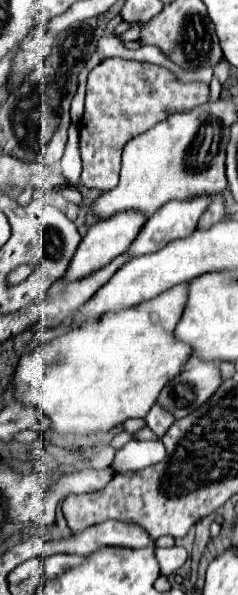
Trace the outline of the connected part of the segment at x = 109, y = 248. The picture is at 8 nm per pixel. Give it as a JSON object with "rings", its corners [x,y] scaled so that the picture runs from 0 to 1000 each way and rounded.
{"rings":[[[521,356],[521,360],[479,360],[471,366],[454,366],[454,373],[387,376],[370,393],[345,400],[345,407],[336,407],[336,413],[286,447],[286,461],[269,461],[269,467],[252,467],[252,471],[261,474],[319,474],[336,467],[361,467],[370,461],[395,461],[429,447],[462,444],[487,430],[504,430],[546,413],[546,407],[571,400],[571,393],[588,390],[605,373],[613,373],[613,363],[597,363],[580,356]]]}

